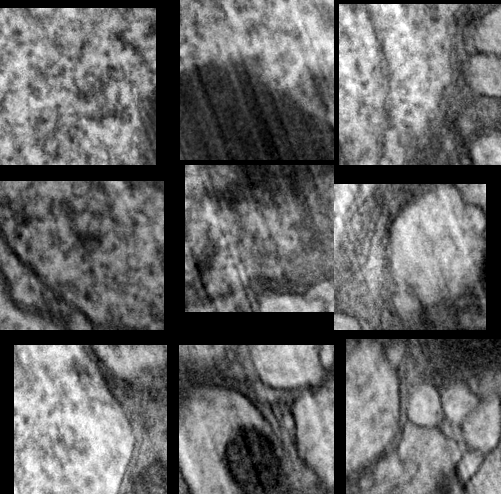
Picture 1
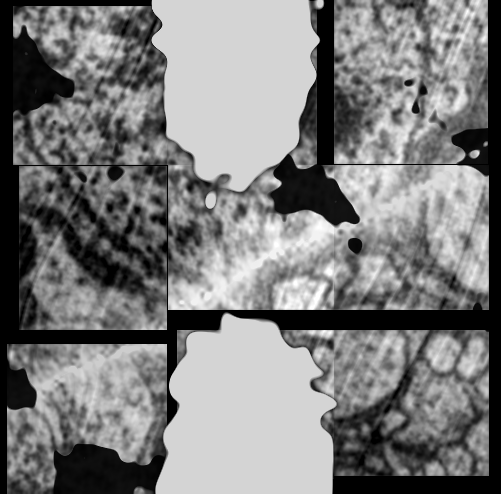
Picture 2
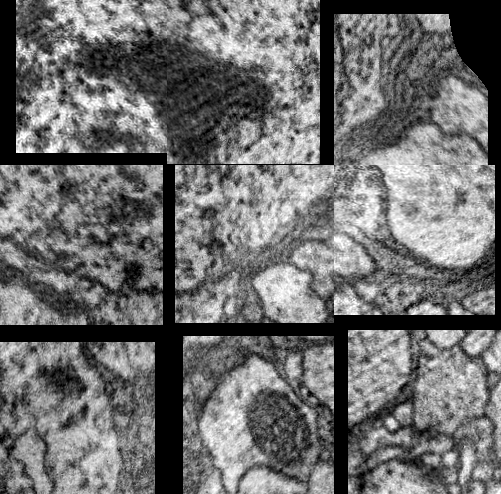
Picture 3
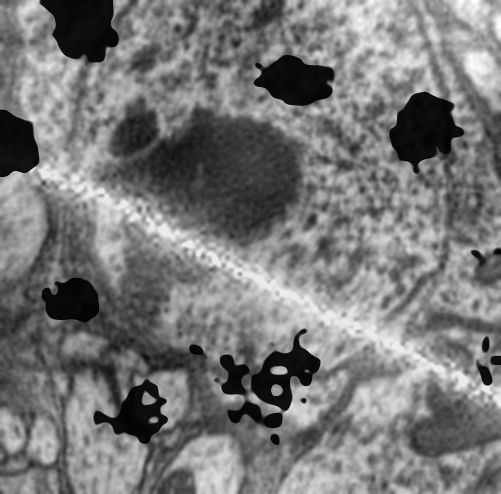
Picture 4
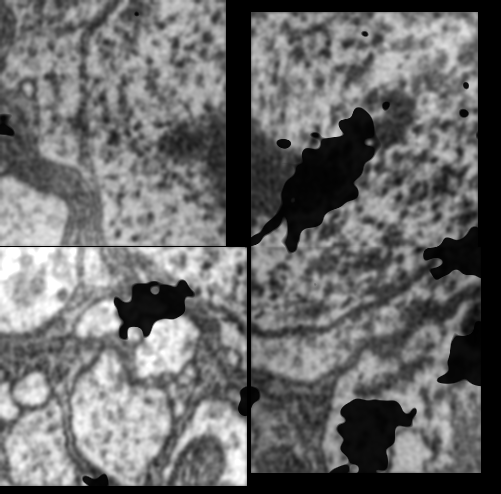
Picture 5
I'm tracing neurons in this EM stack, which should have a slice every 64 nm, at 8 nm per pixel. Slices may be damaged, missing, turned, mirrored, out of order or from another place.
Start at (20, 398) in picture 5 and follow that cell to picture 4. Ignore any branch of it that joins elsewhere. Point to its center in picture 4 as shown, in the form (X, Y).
(45, 445)

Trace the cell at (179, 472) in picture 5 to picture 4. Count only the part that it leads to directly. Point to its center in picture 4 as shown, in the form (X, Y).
(197, 493)

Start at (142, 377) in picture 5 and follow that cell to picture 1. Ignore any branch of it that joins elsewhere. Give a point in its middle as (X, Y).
(283, 359)

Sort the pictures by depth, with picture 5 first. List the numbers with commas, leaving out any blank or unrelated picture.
5, 3, 2, 1, 4

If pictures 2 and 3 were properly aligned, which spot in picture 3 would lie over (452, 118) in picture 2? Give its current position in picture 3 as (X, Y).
(368, 119)

